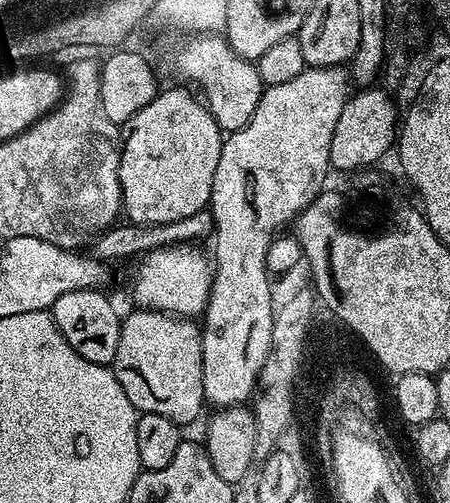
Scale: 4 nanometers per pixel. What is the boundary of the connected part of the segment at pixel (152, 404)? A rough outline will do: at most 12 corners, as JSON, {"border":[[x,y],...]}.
{"border":[[134,309],[112,364],[140,413],[206,403],[190,317]]}

